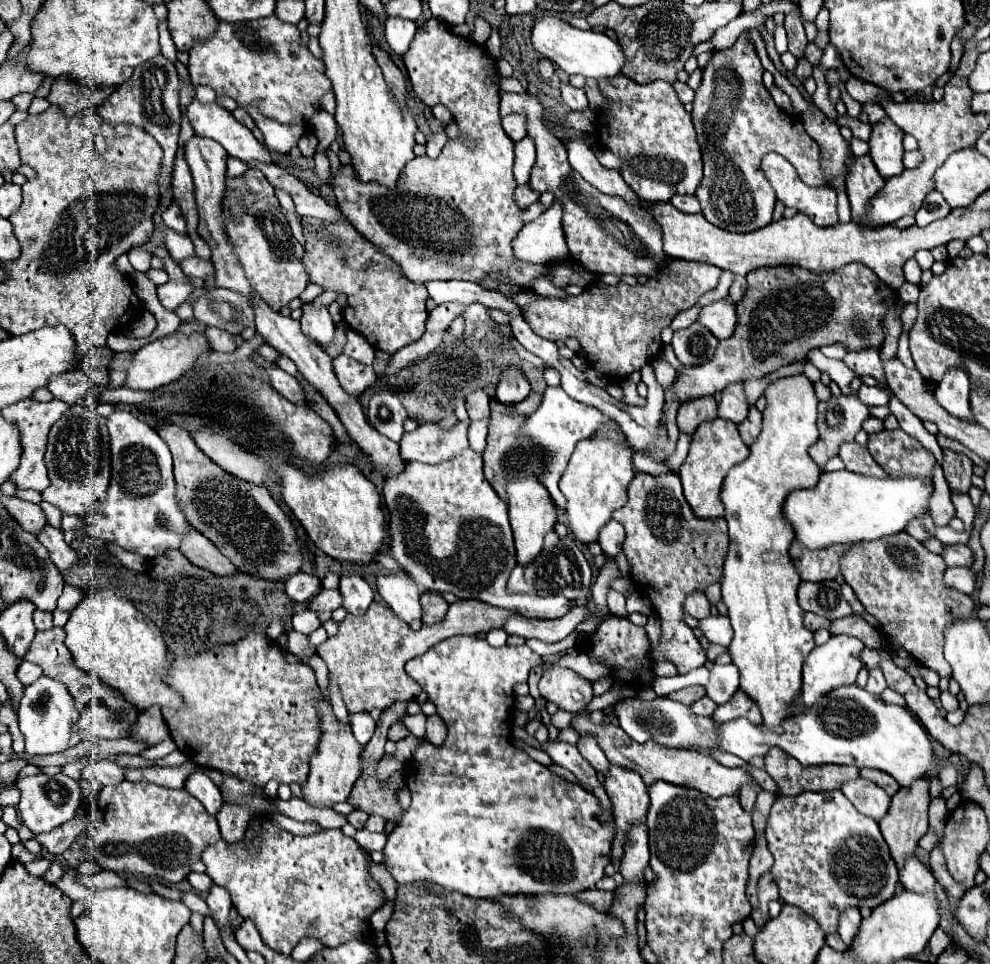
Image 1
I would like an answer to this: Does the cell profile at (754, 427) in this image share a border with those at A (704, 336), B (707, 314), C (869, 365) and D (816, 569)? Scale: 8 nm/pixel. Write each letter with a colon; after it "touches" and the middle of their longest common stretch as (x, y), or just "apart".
A: apart
B: apart
C: apart
D: apart

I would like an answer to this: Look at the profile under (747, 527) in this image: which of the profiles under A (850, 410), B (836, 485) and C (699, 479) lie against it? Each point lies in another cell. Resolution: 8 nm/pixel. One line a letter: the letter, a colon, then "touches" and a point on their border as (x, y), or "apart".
A: touches (817, 439)
B: touches (787, 496)
C: touches (725, 477)

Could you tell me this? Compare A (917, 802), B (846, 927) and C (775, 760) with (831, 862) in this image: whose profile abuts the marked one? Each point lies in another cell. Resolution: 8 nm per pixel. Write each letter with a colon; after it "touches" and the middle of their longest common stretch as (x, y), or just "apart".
A: touches (887, 846)
B: touches (841, 912)
C: touches (810, 791)

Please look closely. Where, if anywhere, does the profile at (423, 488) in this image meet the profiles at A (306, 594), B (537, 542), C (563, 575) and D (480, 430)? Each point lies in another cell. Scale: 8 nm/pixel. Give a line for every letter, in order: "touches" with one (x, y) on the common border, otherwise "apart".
A: apart
B: touches (512, 531)
C: touches (531, 593)
D: touches (475, 451)

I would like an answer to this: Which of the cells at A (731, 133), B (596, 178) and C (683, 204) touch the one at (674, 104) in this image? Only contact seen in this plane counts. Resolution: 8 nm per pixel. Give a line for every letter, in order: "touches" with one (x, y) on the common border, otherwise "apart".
A: touches (700, 151)
B: touches (628, 185)
C: touches (681, 194)

